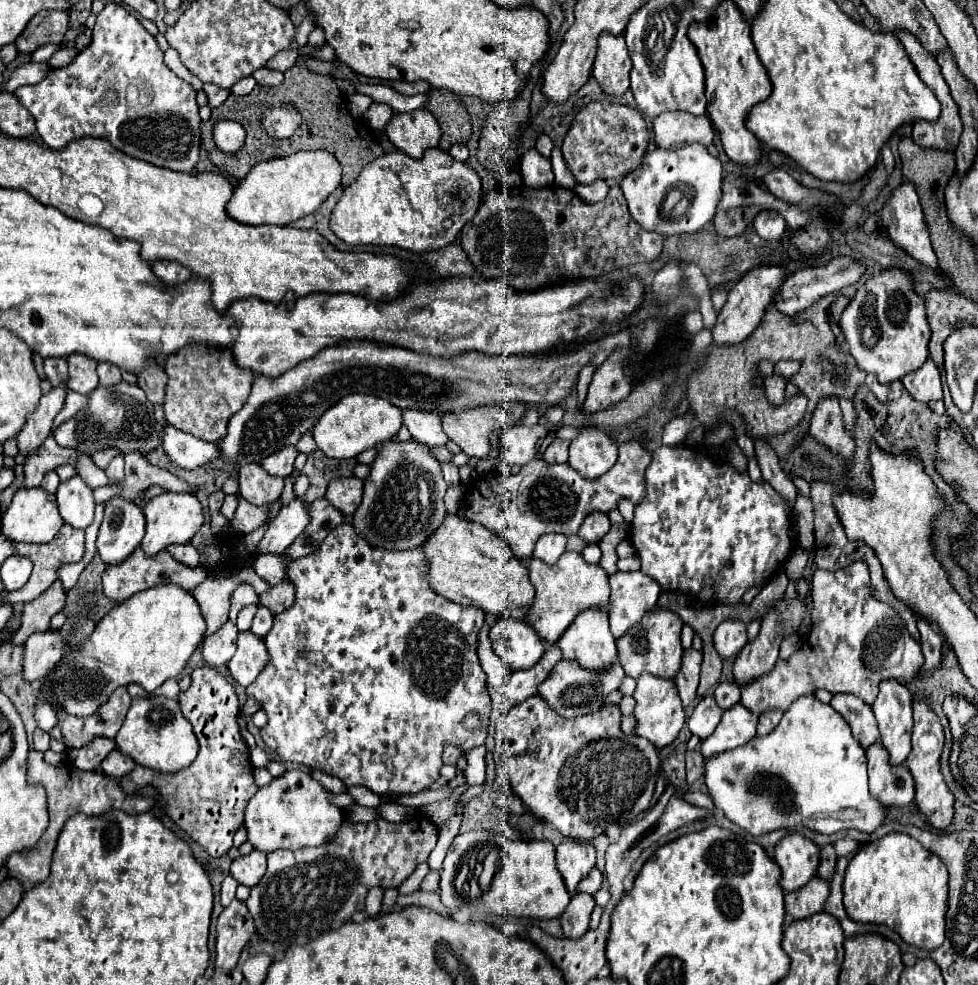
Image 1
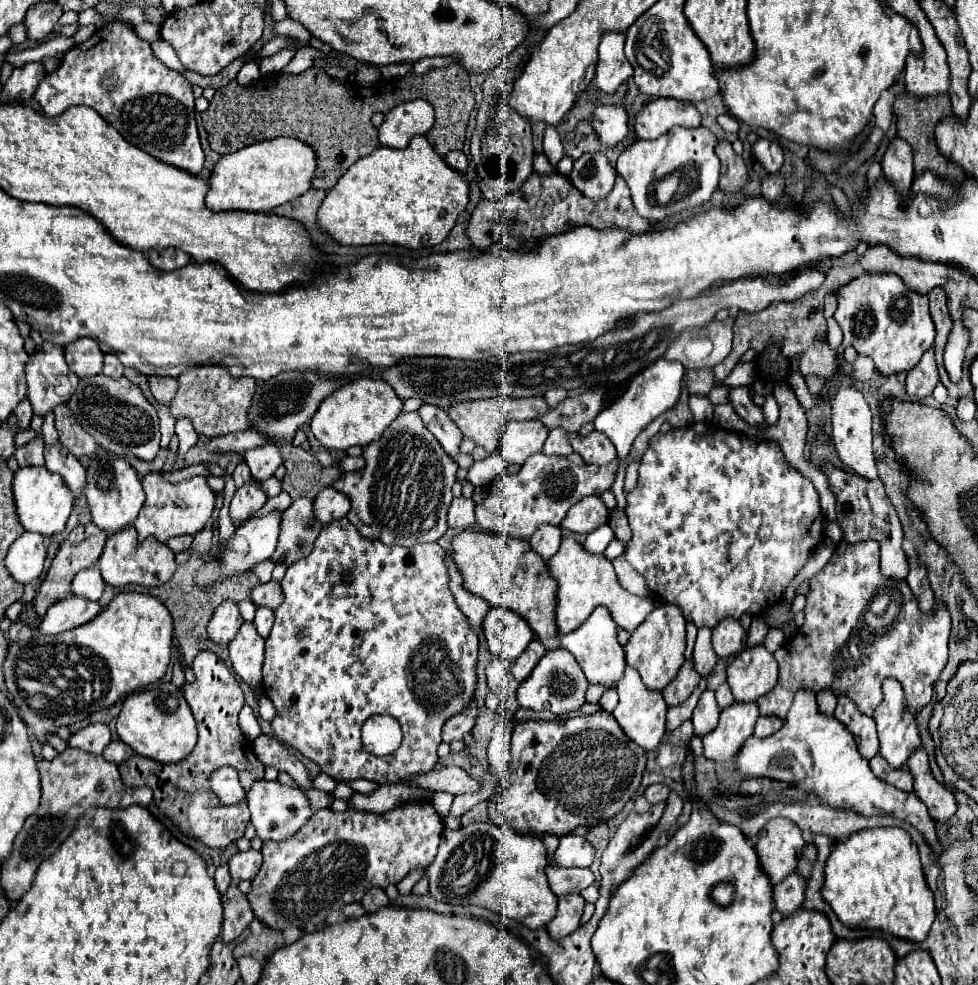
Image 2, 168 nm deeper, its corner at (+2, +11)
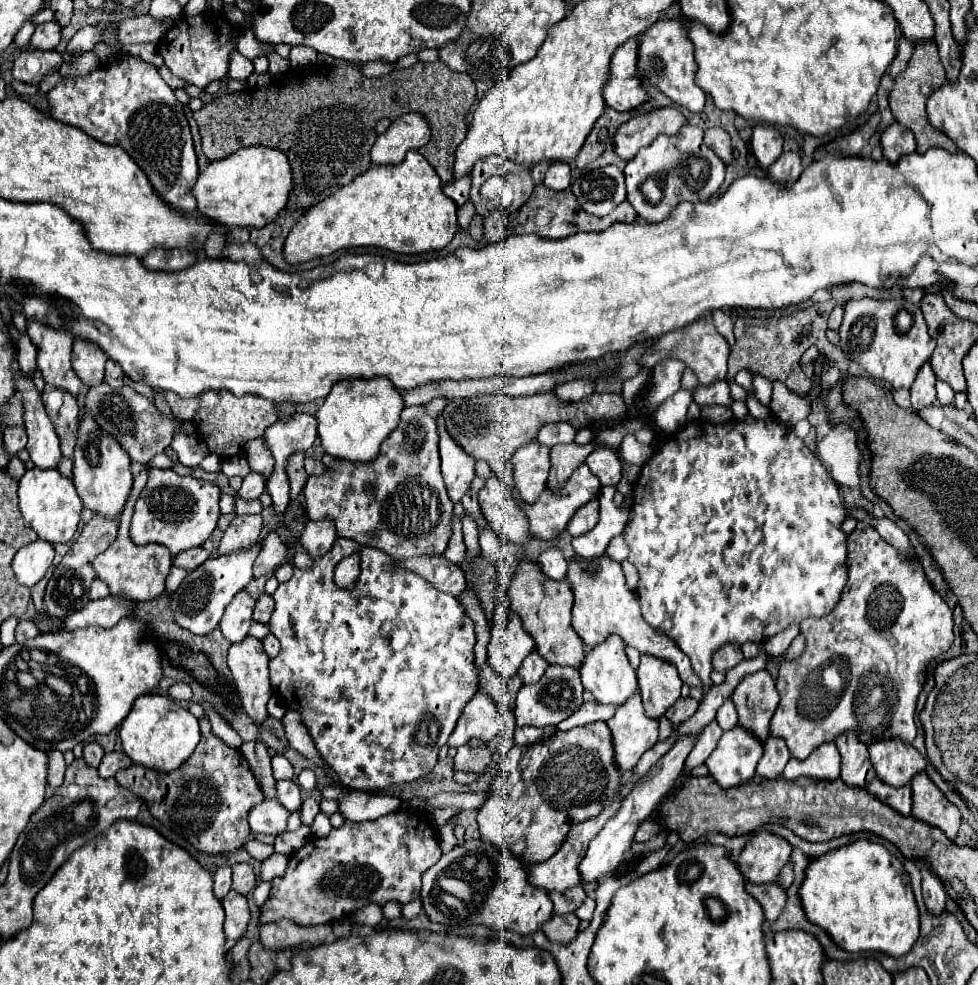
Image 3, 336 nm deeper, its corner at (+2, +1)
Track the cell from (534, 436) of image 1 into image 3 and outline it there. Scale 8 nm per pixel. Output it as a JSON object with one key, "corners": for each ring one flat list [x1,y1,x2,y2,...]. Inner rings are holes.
{"corners":[[536,440,524,444,514,454,514,480,526,504,536,502,546,488,550,470,550,450]]}

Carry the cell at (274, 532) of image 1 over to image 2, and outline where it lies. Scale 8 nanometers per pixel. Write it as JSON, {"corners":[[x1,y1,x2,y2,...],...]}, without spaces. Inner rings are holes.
{"corners":[[274,510,274,512,268,512,266,516,260,516,260,518,250,518,246,520,236,532,234,536,228,540,228,544,224,546,222,554,218,556,222,564,216,564,216,570,214,570,214,564,206,564,198,574,196,574,196,584,198,586,208,586,216,580,222,580,226,576,232,576,232,574,240,574,240,572,248,572,254,564,262,562,262,560,268,560,272,556,272,552,276,550,276,540,278,540,278,534,280,534,280,520,282,520,282,510]]}

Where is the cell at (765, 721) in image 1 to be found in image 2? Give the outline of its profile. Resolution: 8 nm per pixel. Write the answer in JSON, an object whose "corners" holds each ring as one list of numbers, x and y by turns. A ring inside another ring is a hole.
{"corners":[[760,716,758,722,756,722,754,736,756,738,766,738,766,736,774,734,780,726,782,726,782,720,778,716]]}

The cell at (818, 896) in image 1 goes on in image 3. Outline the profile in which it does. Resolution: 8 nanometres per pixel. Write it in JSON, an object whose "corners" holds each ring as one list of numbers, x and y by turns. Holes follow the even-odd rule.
{"corners":[[744,880,744,886,746,886,746,892,756,898,764,910,764,918,768,922,776,920,782,910,784,910,784,904,786,904,786,892,778,886,778,884,752,884,748,880]]}

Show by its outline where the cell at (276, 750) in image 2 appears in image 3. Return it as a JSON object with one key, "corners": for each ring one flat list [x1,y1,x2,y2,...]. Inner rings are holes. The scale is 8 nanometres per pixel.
{"corners":[[276,754,272,758,272,772,274,772,274,778,276,780,284,780,284,778,294,778,294,768,292,764,282,756,282,754]]}

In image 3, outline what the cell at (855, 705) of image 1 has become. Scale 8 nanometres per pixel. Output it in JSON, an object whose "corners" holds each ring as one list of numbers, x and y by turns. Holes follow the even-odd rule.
{"corners":[[844,732,836,740,838,752,842,756,842,780,848,786,868,786,876,778,874,768,868,758,868,746,862,744,854,732]]}

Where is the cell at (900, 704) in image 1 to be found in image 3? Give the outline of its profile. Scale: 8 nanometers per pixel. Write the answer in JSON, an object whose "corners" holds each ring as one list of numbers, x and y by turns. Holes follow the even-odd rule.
{"corners":[[882,740,870,744,870,758,876,776,890,786,906,786,918,772,924,772,926,758,900,740]]}

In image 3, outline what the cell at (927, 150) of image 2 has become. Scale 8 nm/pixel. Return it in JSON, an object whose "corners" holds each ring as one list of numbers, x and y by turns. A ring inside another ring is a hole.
{"corners":[[934,40,916,42,914,50,912,50,912,58,908,62,908,68,900,76,894,78,894,86,890,90,890,108,892,108,892,114,894,114,896,122,904,124,906,128,910,128,914,132,916,142,918,142,916,152,920,152,920,154,924,154,928,148,934,148,934,146,958,152,956,144,944,132,936,130,928,122,928,114,926,114,926,100,932,94,932,90,936,90,936,86,940,86,944,82,944,78,946,78,946,72,944,72,944,66,940,62,938,48,936,48]]}

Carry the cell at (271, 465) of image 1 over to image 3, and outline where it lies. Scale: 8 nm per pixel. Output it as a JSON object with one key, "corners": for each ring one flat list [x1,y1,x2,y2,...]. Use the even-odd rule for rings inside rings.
{"corners":[[250,472,250,474,244,478,242,488,238,490,238,496,240,496,242,500,256,500,264,490,266,490,264,476,262,476,262,474,256,474,256,472]]}

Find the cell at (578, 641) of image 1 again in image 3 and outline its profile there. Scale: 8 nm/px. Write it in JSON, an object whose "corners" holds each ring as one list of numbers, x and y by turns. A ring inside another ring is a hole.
{"corners":[[610,636,606,642,602,642,600,646,592,648,586,654,586,660,580,668,582,674,582,684,586,690,590,690,596,698,598,704,614,704,614,706,622,706,632,694,638,692,638,682,636,682,636,672,630,666,626,652,624,652,624,642,618,636]]}

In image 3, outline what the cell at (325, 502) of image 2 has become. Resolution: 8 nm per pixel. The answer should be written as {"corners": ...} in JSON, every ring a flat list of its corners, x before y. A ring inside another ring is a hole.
{"corners":[[320,520,320,522,306,522,306,528,300,536,300,544,302,548,316,560,320,556,324,556,332,544,336,540,336,528,332,524,332,520]]}

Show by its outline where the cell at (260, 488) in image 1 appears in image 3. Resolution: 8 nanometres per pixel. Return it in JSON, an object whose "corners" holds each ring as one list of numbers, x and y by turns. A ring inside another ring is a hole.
{"corners":[[236,516,230,524,230,528,224,532,218,552,216,554,230,554,236,550,248,550,248,546,254,546,260,540,262,530,262,516]]}

